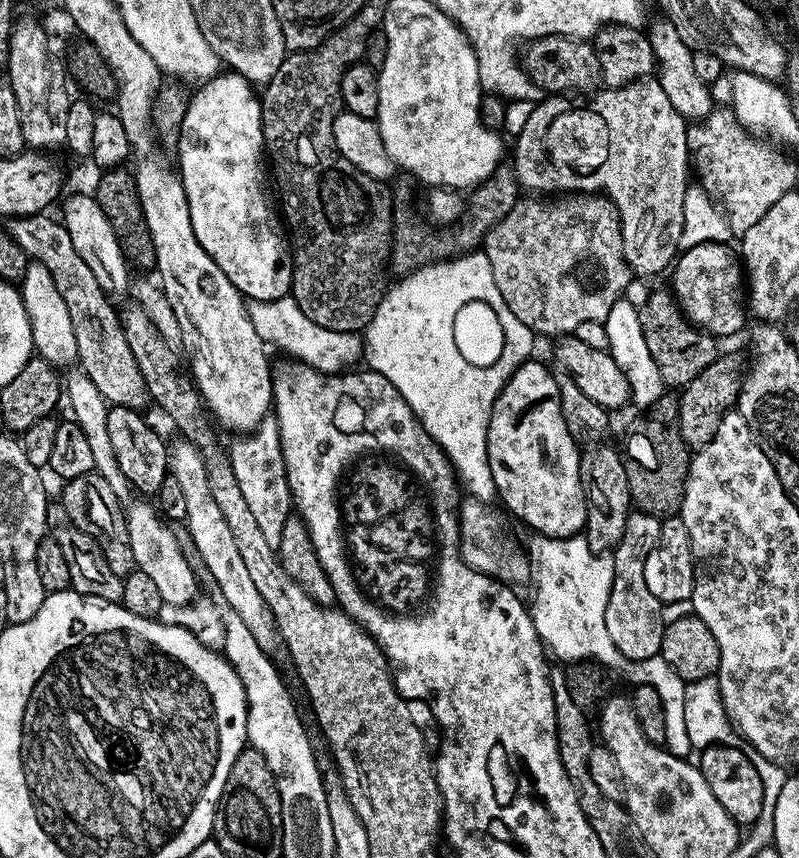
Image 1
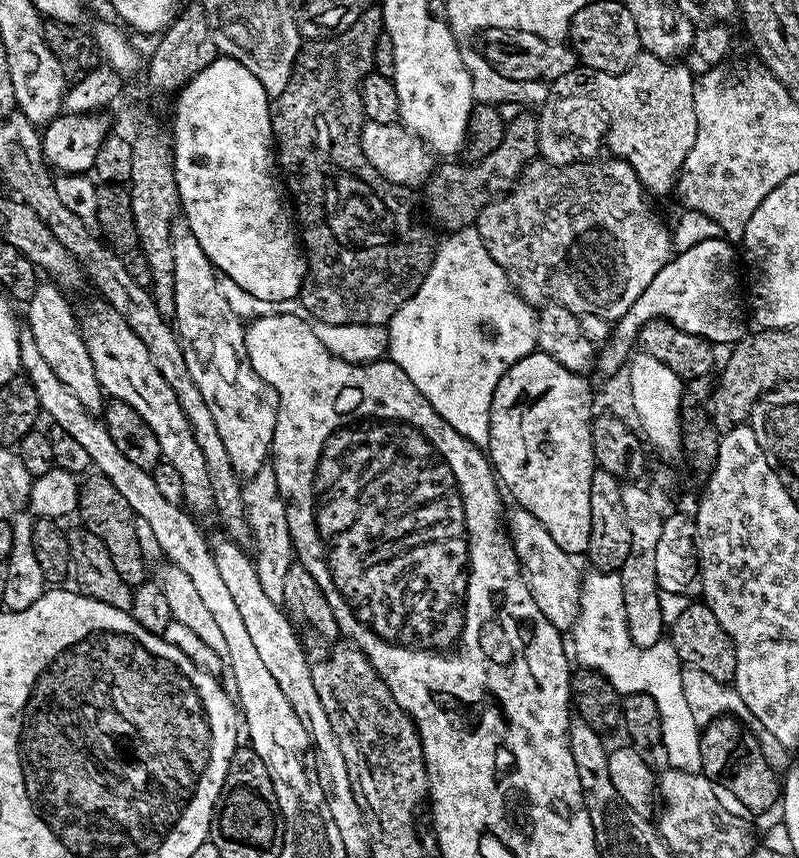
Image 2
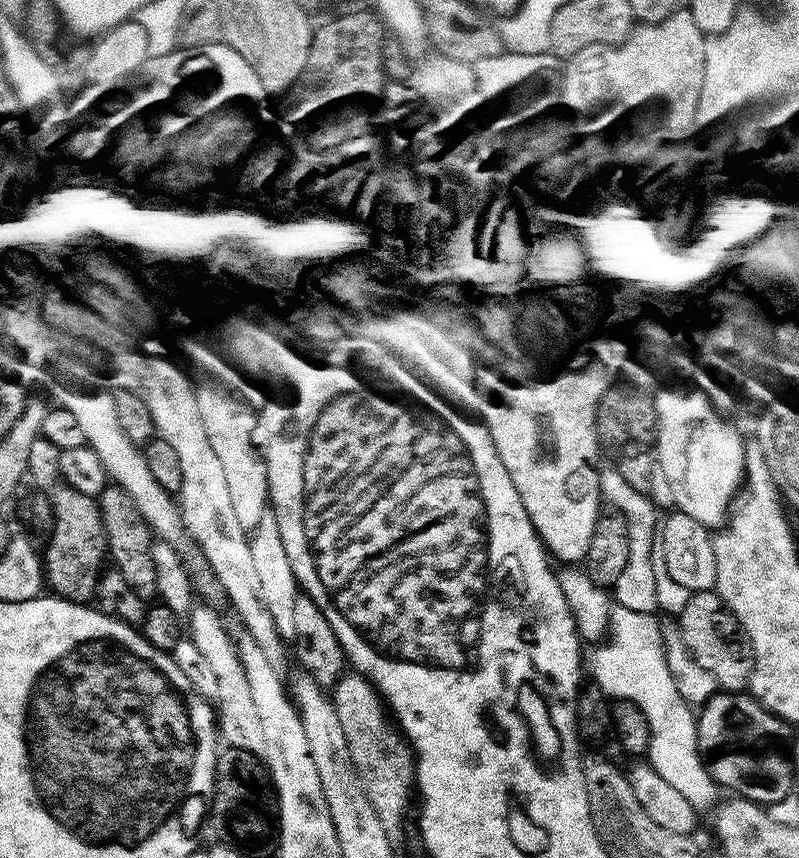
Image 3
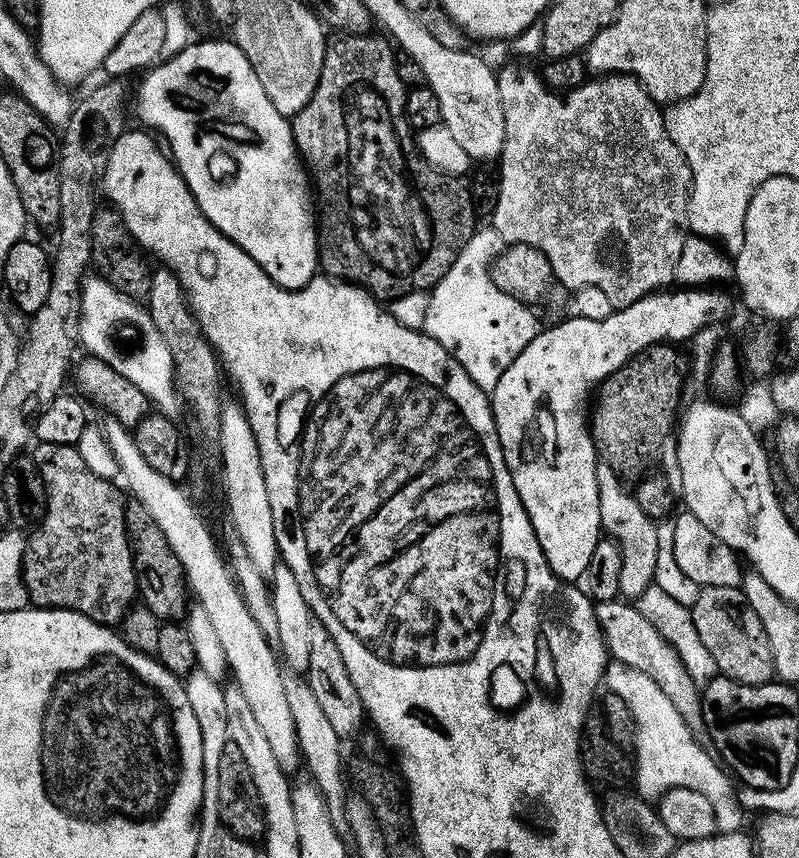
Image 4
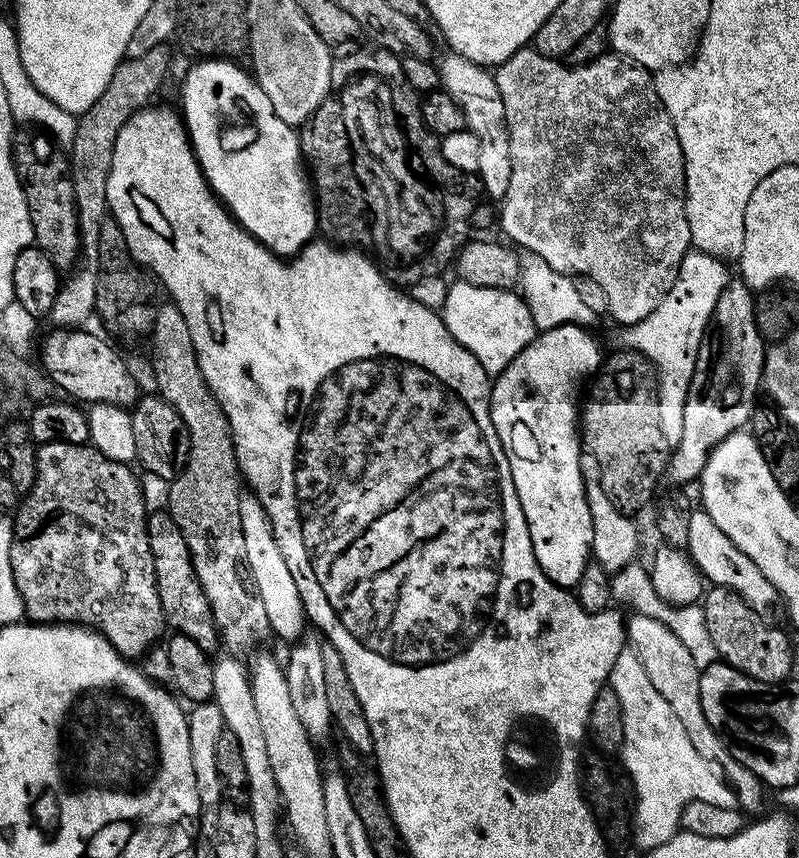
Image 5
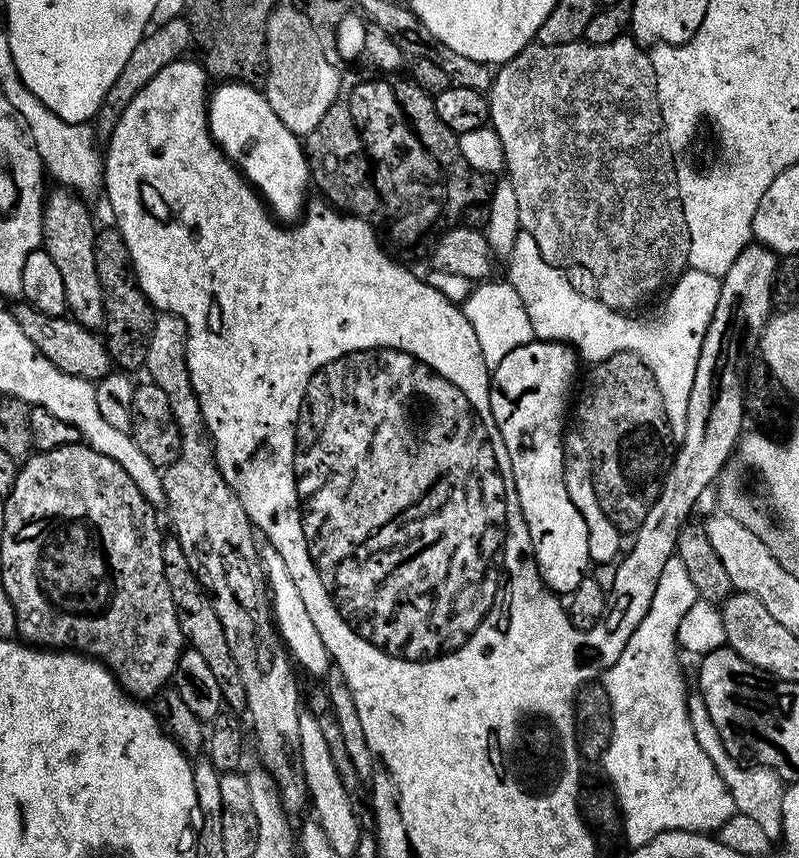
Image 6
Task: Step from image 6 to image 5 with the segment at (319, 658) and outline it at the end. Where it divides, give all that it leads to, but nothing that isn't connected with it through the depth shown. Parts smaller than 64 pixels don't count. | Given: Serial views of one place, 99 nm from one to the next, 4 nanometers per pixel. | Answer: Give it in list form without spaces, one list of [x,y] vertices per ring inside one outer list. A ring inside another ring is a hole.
[[[251,494],[241,495],[238,502],[238,518],[242,518],[242,538],[246,538],[248,569],[262,598],[262,607],[266,610],[266,618],[270,622],[272,632],[280,635],[284,640],[296,642],[306,632],[304,607],[300,601],[298,586],[294,586],[294,577],[286,566],[286,558],[282,558],[282,550],[278,550],[278,542],[274,538],[270,518],[262,502],[258,502],[258,498]]]

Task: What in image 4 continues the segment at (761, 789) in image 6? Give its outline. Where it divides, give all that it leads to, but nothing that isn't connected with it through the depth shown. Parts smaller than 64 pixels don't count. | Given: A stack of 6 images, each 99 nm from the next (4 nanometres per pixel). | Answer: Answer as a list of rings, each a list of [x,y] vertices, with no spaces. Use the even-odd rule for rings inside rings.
[[[621,599],[599,601],[595,605],[595,616],[609,655],[625,667],[636,669],[652,678],[659,689],[674,702],[674,708],[682,715],[689,729],[700,732],[704,729],[701,714],[700,688],[686,672],[677,651],[664,638],[652,623],[638,613],[635,605]]]

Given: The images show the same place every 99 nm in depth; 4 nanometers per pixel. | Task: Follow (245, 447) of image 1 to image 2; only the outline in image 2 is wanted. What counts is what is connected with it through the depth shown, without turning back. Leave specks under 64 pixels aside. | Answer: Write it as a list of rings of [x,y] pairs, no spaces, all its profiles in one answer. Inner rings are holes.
[[[268,466],[261,467],[258,471],[260,472],[249,484],[243,487],[242,494],[246,501],[246,519],[256,544],[257,554],[254,554],[254,563],[260,586],[266,596],[276,600],[283,597],[286,574],[294,562],[294,534],[289,530],[291,517],[288,514],[287,503],[281,496],[276,472]]]

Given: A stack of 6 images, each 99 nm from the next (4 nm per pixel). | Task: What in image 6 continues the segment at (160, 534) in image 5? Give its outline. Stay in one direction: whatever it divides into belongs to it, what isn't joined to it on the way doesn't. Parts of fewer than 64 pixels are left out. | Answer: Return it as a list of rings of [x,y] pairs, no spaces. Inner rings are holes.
[[[175,538],[165,539],[162,546],[162,562],[166,570],[166,582],[170,586],[170,598],[174,598],[178,626],[182,630],[187,647],[198,650],[198,654],[202,654],[202,659],[210,665],[214,678],[218,678],[218,686],[222,690],[225,705],[246,705],[246,686],[242,686],[238,662],[234,662],[230,642],[226,642],[226,630],[222,630],[222,622],[218,614],[214,614],[214,606],[208,591],[198,582],[194,570],[190,570],[190,562],[186,562],[186,554],[182,554],[182,546]]]

